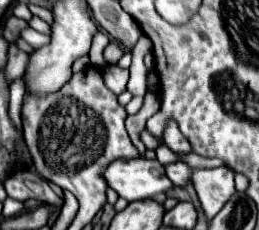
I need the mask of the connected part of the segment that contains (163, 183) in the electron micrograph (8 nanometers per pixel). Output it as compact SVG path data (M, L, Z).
M120 158L106 168L104 178L108 186L128 202L154 198L156 194L174 188L164 166L158 160L148 158Z

